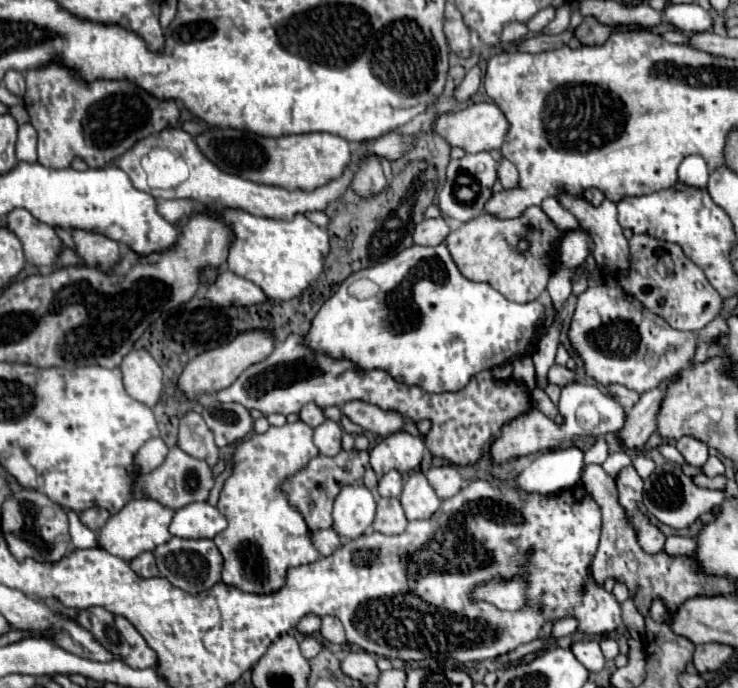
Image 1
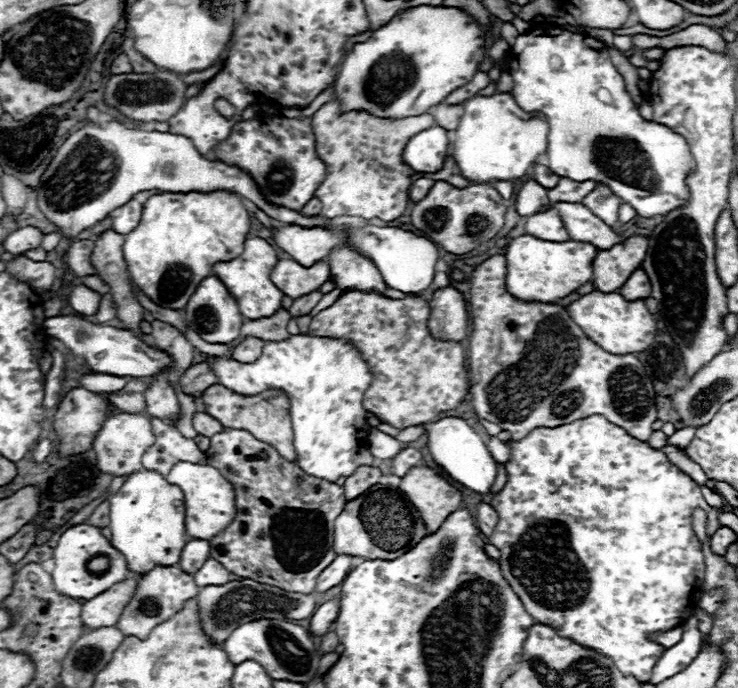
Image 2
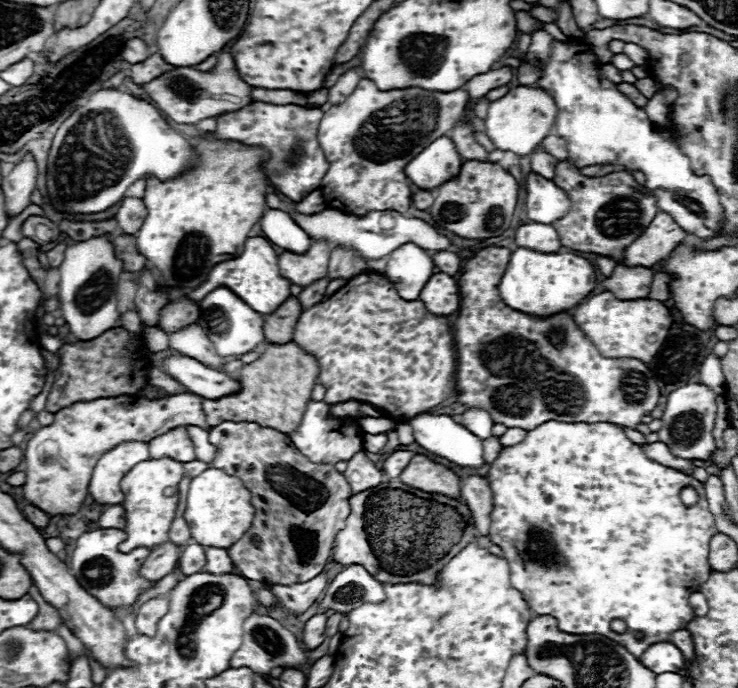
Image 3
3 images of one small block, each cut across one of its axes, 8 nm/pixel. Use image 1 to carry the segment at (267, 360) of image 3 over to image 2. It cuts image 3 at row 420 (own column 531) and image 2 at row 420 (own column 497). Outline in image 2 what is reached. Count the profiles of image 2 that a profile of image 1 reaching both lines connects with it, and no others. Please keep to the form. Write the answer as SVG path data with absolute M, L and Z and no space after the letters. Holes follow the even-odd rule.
M216 384L204 390L202 402L206 406L206 414L214 416L224 428L230 430L248 430L256 440L270 444L284 460L296 462L296 450L292 446L292 422L288 414L288 398L276 390L268 390L264 394L256 394L252 398L244 398L240 394L232 394L232 390L224 390L224 386Z

